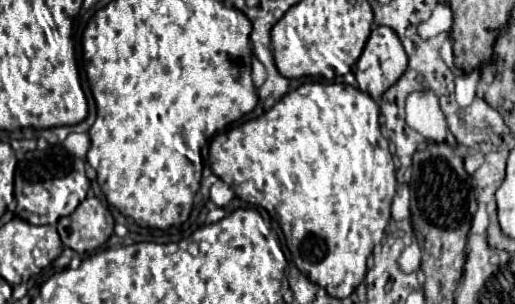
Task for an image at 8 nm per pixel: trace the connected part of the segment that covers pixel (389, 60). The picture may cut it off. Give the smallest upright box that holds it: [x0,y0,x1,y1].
[354,27,408,95]

